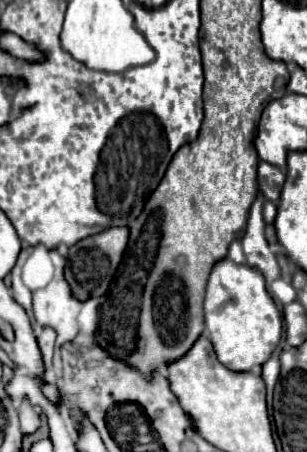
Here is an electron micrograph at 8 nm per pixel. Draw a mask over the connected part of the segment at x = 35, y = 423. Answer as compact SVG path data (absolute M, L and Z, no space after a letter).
M25 398L21 408L19 408L19 420L21 420L21 430L23 434L33 434L39 428L39 414L33 410L33 406L29 404L29 400Z

